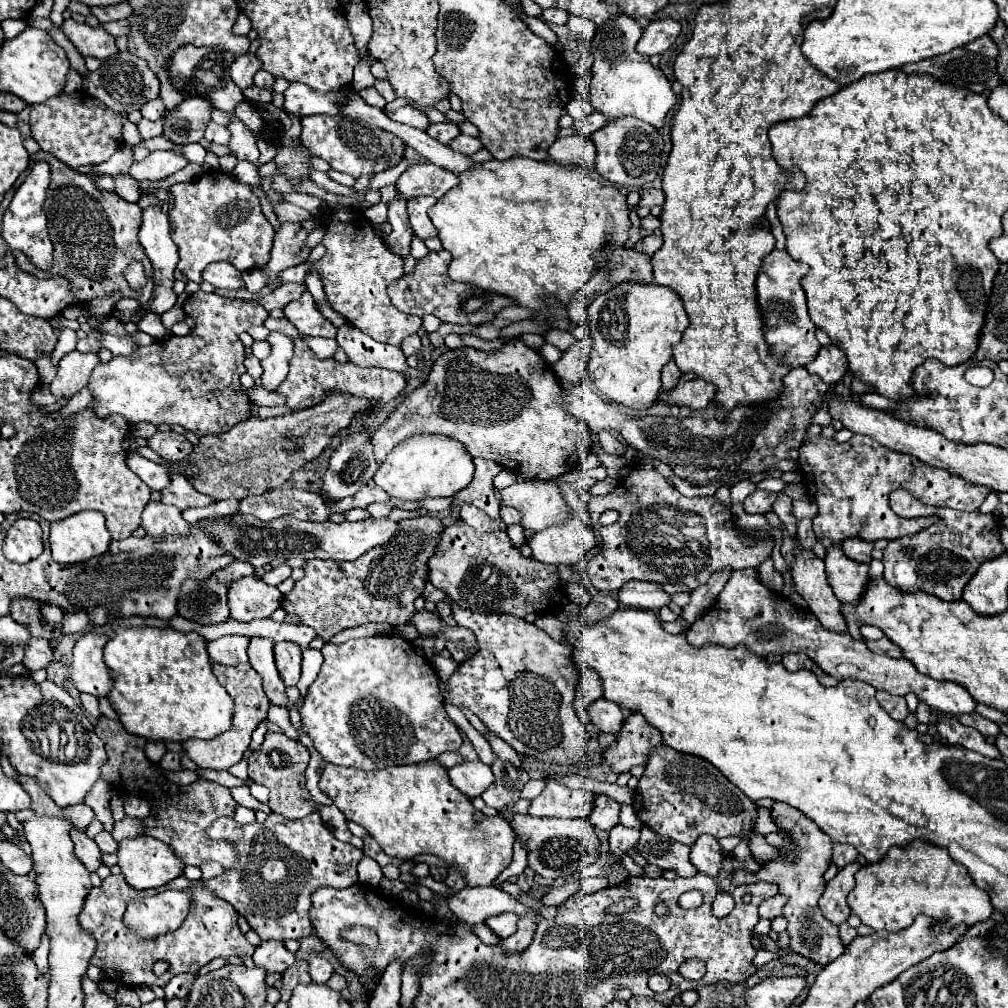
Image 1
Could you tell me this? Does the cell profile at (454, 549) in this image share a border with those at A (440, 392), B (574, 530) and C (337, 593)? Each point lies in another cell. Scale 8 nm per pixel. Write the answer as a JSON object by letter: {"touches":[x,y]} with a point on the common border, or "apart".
{"A":"apart","B":{"touches":[543,562]},"C":{"touches":[434,554]}}

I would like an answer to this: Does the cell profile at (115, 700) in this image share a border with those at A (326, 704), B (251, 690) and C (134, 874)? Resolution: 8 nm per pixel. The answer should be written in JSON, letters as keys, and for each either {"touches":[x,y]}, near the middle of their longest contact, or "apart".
{"A":"apart","B":{"touches":[233,709]},"C":"apart"}

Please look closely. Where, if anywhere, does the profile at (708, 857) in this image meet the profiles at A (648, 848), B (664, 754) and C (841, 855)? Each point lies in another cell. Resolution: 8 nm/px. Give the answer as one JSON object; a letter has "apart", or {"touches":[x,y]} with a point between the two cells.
{"A":{"touches":[691,861]},"B":{"touches":[702,834]},"C":"apart"}

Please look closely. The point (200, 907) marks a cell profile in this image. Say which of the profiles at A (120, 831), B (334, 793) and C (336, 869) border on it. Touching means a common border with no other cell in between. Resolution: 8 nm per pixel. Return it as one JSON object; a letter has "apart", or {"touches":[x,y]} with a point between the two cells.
{"A":"apart","B":"apart","C":{"touches":[220,897]}}

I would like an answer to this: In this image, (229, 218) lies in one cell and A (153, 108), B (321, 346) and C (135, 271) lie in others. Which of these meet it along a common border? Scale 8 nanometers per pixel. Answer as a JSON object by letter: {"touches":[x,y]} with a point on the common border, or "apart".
{"A":"apart","B":"apart","C":"apart"}

